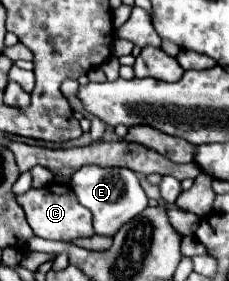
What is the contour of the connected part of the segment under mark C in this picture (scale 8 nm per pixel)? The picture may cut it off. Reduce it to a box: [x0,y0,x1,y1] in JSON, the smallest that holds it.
[17,182,93,242]

